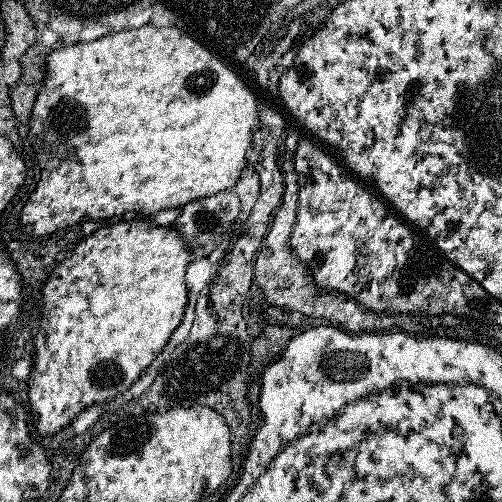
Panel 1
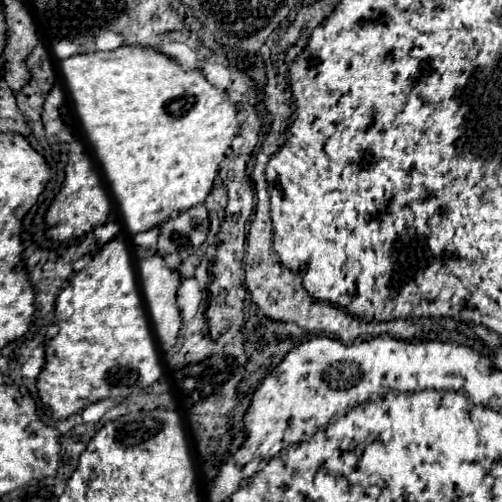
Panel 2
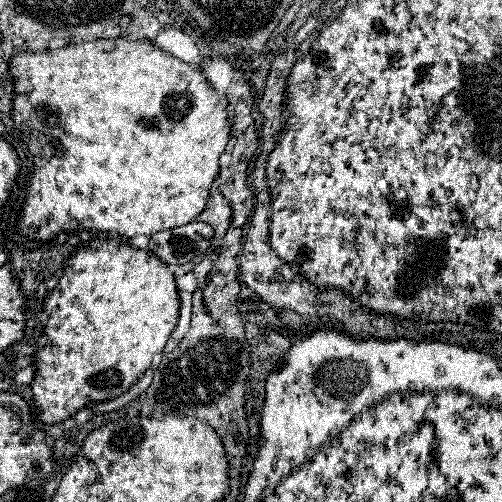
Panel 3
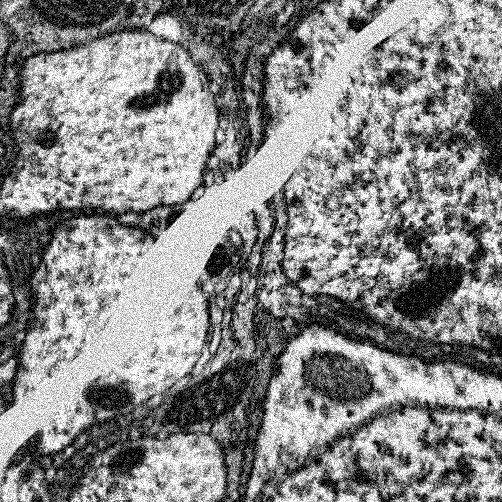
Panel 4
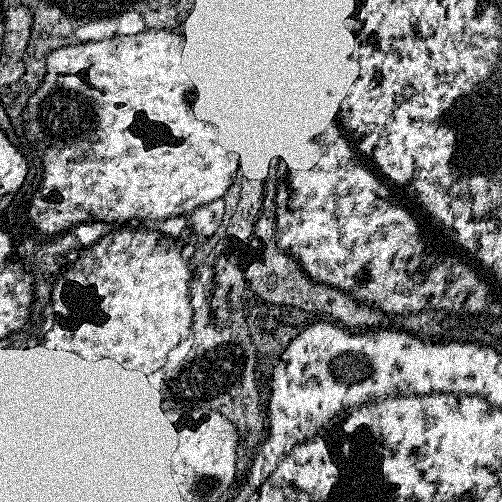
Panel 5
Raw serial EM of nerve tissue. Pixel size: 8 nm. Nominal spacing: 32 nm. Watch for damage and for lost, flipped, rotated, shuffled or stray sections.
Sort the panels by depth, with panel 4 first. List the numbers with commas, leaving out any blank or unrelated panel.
4, 3, 1, 2, 5

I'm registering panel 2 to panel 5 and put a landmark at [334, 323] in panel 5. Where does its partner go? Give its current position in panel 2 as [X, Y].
[331, 338]

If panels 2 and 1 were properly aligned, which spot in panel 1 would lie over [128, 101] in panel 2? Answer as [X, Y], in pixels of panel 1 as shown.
[155, 79]

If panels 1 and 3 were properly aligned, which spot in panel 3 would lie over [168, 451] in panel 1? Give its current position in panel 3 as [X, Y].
[163, 457]

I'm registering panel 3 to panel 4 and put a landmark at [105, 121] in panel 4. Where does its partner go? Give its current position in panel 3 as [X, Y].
[108, 136]

